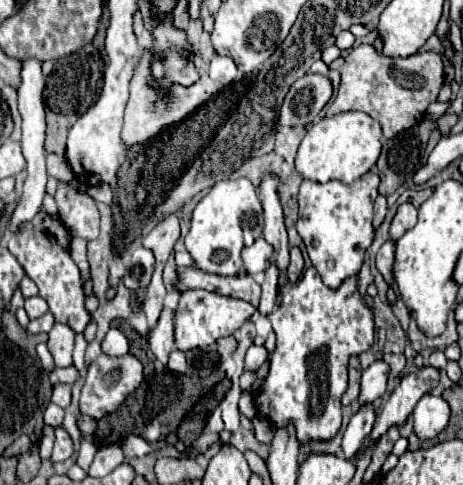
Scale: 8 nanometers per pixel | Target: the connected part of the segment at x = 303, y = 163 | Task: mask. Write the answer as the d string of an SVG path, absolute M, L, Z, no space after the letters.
M347 111L333 117L323 117L307 129L303 141L299 143L295 155L295 169L303 179L309 181L329 183L331 179L337 179L345 185L351 185L355 179L371 171L371 167L381 155L381 147L381 127L367 113Z

